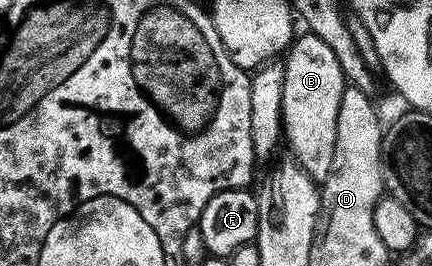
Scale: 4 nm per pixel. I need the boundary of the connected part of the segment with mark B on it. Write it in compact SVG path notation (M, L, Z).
M302 33L290 44L282 63L284 69L284 97L282 98L282 135L284 143L290 146L289 154L295 163L301 165L316 181L324 180L332 169L332 157L336 153L336 117L340 113L340 97L348 86L340 61L329 45L320 37Z

